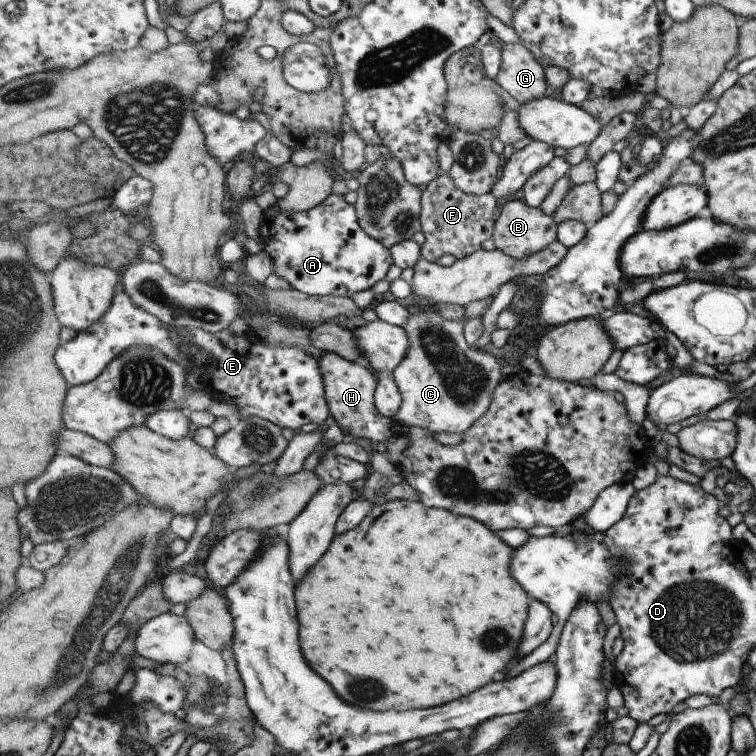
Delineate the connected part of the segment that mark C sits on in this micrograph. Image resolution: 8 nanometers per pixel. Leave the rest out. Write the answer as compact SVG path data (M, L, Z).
M497 295L471 302L465 307L463 320L449 320L440 313L437 307L426 307L425 310L418 310L414 307L415 311L407 316L403 328L409 334L411 346L397 370L393 372L394 382L402 397L401 410L393 418L397 428L419 426L425 430L431 430L433 434L455 432L455 434L463 436L489 410L495 390L505 378L501 373L501 364L493 354L488 354L469 345L469 342L465 340L465 334L463 334L463 326L468 320L485 314L485 311L493 306L495 298Z

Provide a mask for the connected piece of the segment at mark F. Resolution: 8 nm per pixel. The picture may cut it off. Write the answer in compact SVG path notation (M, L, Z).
M447 174L439 176L439 178L426 185L421 206L422 233L425 238L425 242L422 244L423 258L436 263L444 254L451 254L456 259L465 259L473 252L481 250L483 244L489 238L493 239L496 224L495 216L497 216L495 210L497 210L497 204L499 204L497 201L498 198L492 192L484 195L470 195L461 192Z

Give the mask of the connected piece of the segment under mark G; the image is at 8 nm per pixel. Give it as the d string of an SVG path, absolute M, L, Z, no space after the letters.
M503 44L503 64L497 75L497 84L511 94L520 104L539 100L549 93L547 69L521 44Z

